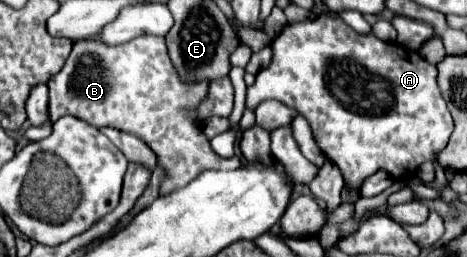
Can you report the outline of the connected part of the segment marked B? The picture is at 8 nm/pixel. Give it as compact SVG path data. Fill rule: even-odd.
M139 36L131 42L109 46L101 40L77 40L73 44L73 50L65 62L65 66L49 80L49 118L51 122L59 120L61 116L77 116L97 128L111 126L121 132L133 134L141 138L157 156L159 168L163 168L165 176L161 178L159 196L173 192L179 186L189 184L205 170L237 170L241 168L241 158L223 158L213 152L209 138L201 132L203 124L199 120L197 108L205 100L209 92L211 80L203 82L183 82L177 76L177 70L173 68L173 62L169 60L165 38L159 36Z

